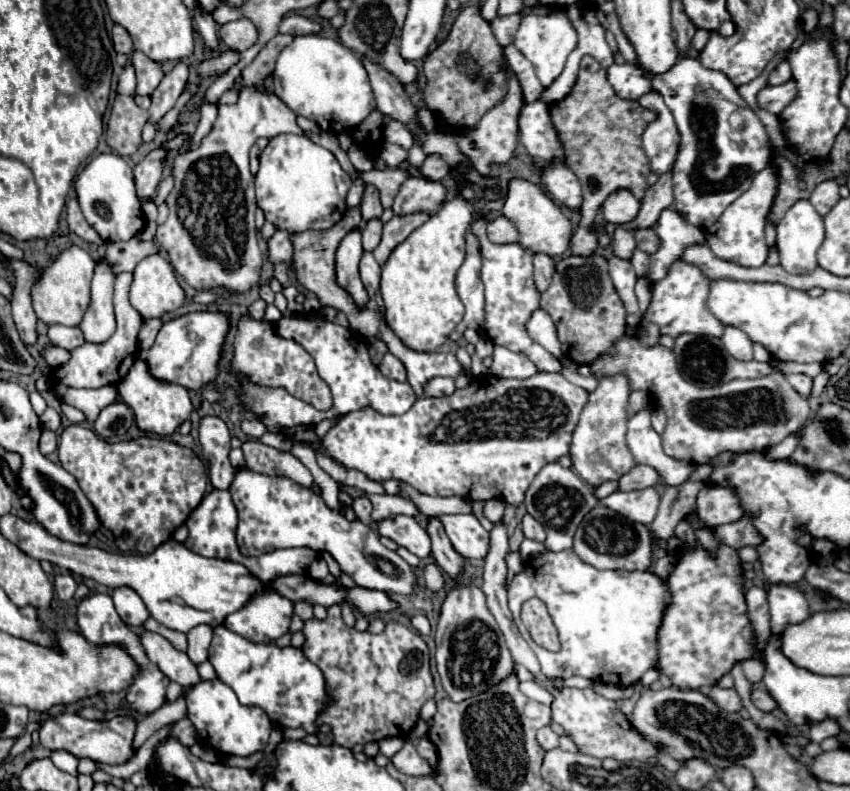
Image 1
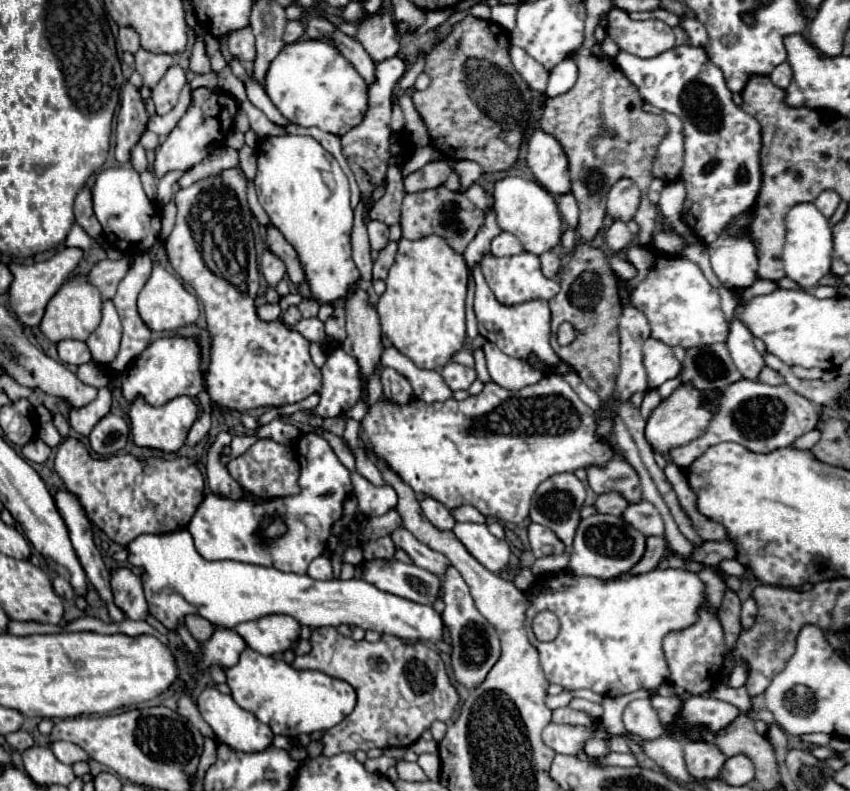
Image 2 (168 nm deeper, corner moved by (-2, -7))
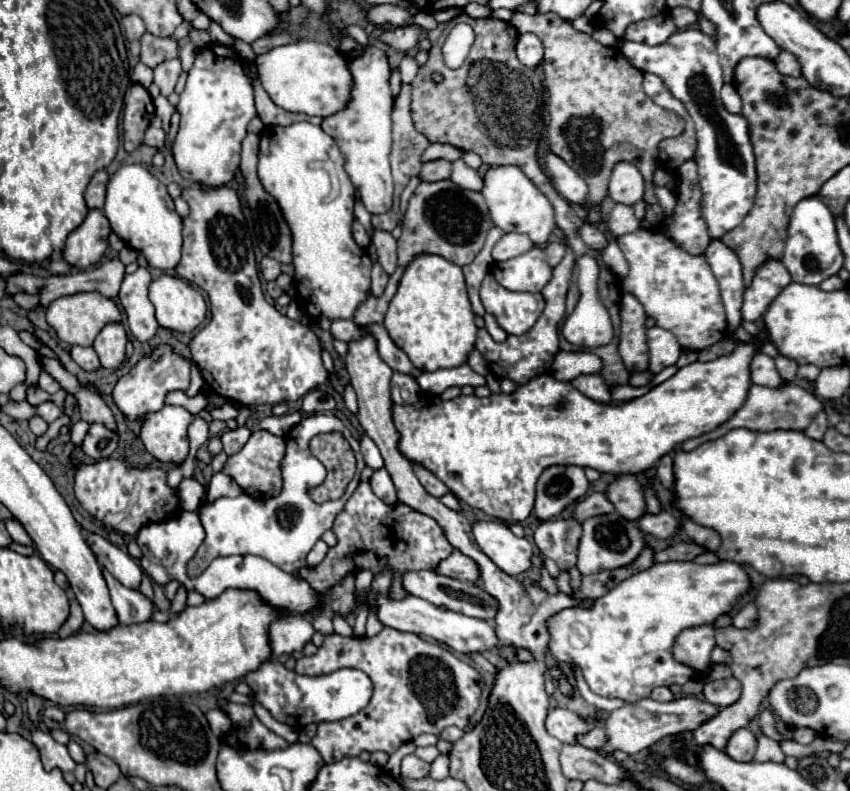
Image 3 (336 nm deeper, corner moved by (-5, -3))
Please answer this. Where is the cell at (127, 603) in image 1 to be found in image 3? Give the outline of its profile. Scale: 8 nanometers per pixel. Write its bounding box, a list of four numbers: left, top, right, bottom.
[87,533,143,589]

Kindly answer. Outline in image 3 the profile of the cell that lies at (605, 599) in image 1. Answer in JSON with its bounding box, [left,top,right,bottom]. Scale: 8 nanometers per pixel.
[549,561,751,703]

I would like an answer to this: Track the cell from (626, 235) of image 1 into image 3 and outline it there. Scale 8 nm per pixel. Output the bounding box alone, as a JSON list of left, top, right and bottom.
[607,203,639,237]

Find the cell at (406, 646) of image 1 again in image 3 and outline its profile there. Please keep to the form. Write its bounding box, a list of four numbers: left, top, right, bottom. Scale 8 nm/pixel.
[295,627,485,763]

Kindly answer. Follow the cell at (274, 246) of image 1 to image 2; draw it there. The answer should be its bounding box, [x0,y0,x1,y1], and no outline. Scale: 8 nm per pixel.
[260,249,286,287]

